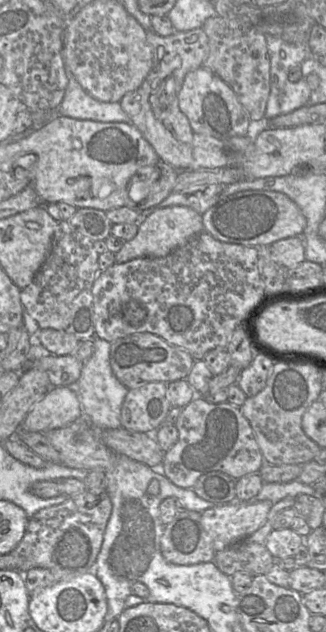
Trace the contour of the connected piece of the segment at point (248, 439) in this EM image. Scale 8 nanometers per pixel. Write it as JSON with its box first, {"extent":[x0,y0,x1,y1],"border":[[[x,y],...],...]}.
{"extent":[163,396,264,488],"border":[[[196,396],[177,419],[177,442],[164,453],[163,475],[172,483],[182,488],[192,488],[196,481],[211,471],[220,471],[239,479],[247,474],[259,473],[264,465],[264,458],[248,420],[241,413],[241,407],[224,403],[210,403],[203,396]]]}

